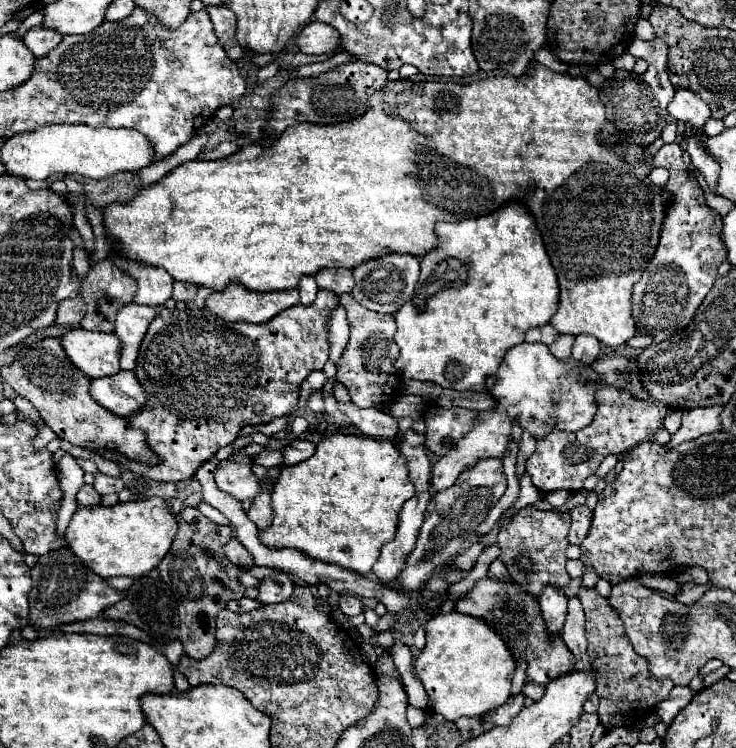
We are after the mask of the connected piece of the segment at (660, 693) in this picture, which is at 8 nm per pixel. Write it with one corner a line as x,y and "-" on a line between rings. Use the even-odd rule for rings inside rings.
579,588
579,600
585,612
585,636
587,636
587,654
591,658
593,670
597,672
597,694
599,694
599,708
597,716
601,720
601,726
609,732
619,726
633,724
639,716
647,712
647,708
655,708
659,702
663,702
673,682
669,678
653,678
649,674
649,660
641,658
629,638
625,636
623,622
617,616
617,612
607,604
603,596
599,596
593,588

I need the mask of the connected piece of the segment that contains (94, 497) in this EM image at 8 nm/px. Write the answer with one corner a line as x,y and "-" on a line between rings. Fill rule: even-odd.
83,486
79,492
77,492
77,504
79,506
97,506
101,502
101,496
95,492
93,486

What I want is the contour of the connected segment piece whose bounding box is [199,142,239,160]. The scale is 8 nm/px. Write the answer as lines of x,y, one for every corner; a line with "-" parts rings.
223,142
223,144
219,144
217,148
213,148
211,152
203,152
203,154
199,154
199,160
217,160
217,158
227,158
227,156
235,154
237,150
239,150
237,144
233,144
233,142

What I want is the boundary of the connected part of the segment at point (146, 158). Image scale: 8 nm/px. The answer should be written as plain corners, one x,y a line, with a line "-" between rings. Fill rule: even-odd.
61,124
61,126
45,126
41,130
19,134
9,138
1,148
1,162
7,166
7,172
21,178
33,178
33,180
47,180
51,174
83,174
87,178
103,180
117,172
139,172
141,168
149,166
155,158
153,144
141,136
137,130
129,128
89,128
85,124

